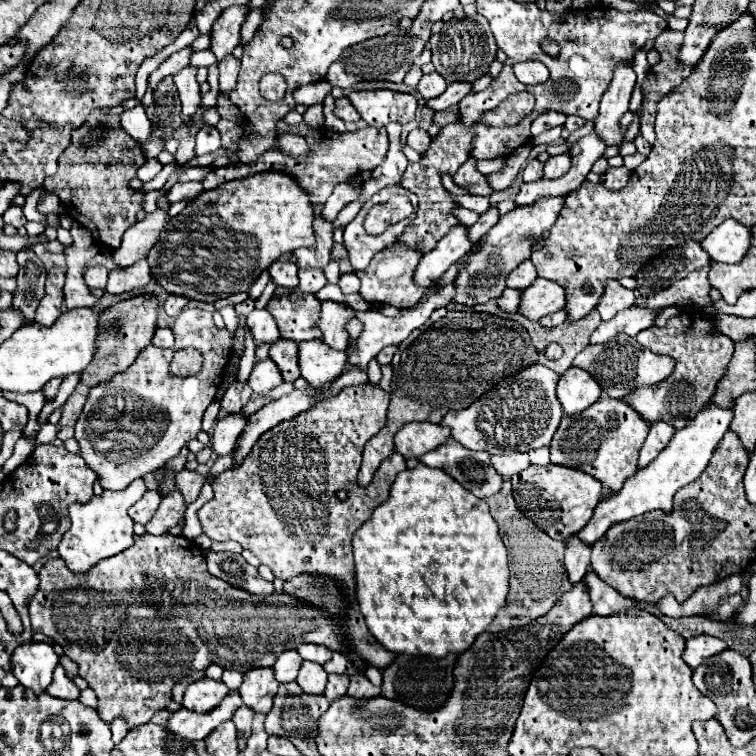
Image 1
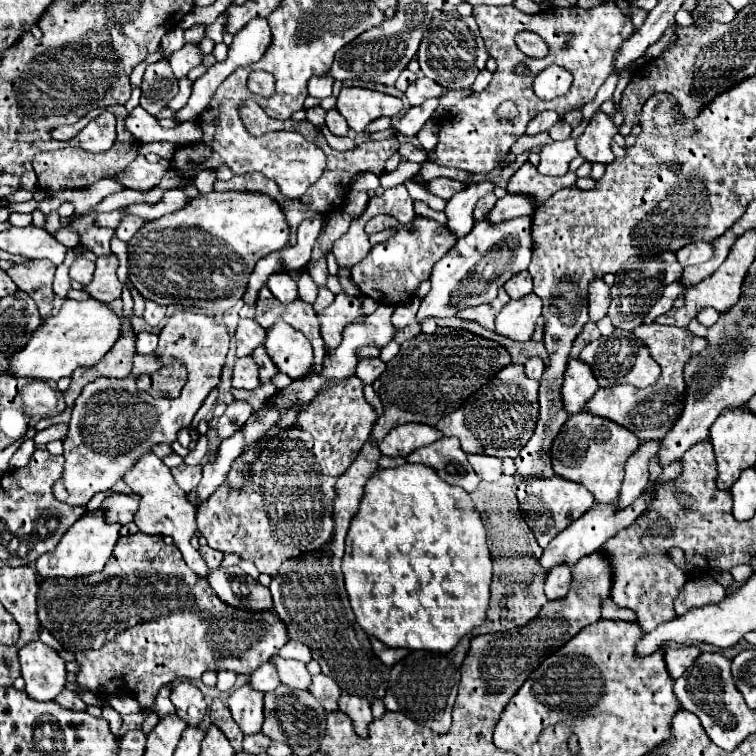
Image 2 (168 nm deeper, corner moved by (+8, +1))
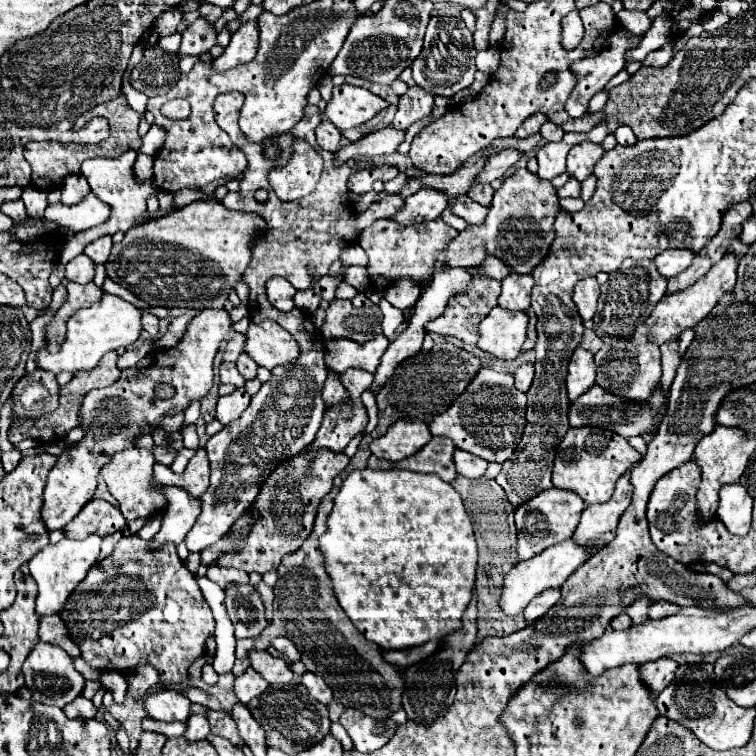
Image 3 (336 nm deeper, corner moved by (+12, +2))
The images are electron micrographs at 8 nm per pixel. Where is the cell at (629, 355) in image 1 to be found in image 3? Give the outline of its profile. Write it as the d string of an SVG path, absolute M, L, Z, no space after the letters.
M616 339L614 347L606 345L602 347L596 355L594 361L598 365L598 373L596 373L596 385L600 385L602 389L626 399L626 401L636 401L636 403L646 403L658 381L662 375L660 369L660 349L656 343L642 343L642 345L634 345L628 339Z

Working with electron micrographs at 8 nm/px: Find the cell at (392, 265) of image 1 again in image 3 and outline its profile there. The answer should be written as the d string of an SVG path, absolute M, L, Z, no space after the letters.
M440 217L428 223L408 225L408 227L402 227L390 219L378 219L360 233L358 241L370 259L368 273L370 273L372 285L376 289L386 289L386 285L396 283L400 277L412 277L418 283L424 281L432 273L434 259L446 249L448 241L454 239L456 235L458 231L446 225Z

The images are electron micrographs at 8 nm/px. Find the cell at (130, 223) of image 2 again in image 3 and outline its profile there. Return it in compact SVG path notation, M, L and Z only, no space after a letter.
M102 237L102 239L96 239L96 241L88 243L84 247L84 253L88 257L92 257L96 263L106 263L110 247L112 247L112 237Z

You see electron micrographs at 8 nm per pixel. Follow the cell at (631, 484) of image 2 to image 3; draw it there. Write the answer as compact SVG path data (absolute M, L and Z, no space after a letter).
M626 471L614 489L614 495L602 505L588 505L582 513L582 519L572 535L578 547L584 547L590 555L602 549L612 537L616 537L616 525L630 505L632 485L630 485L630 471Z

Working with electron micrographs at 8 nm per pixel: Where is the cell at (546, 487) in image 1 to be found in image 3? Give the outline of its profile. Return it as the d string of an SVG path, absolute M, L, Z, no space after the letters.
M556 487L536 495L532 501L520 505L516 509L516 535L518 535L516 561L526 561L534 555L540 555L544 549L552 547L564 539L570 539L576 525L580 523L582 511L584 511L584 501L580 501L580 497L576 497L576 493L556 489Z

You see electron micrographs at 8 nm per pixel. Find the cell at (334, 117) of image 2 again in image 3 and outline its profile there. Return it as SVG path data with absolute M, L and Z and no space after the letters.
M322 121L316 129L316 143L324 151L336 151L340 147L340 133L330 121Z

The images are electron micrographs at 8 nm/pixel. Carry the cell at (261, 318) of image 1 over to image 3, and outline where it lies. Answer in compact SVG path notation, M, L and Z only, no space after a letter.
M236 333L236 335L228 341L222 359L224 359L224 361L236 361L236 357L238 357L238 355L242 353L242 349L244 349L244 339L246 339L246 335Z

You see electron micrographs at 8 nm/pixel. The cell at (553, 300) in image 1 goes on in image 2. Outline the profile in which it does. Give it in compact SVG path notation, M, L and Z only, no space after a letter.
M534 292L526 294L524 298L510 300L496 316L496 332L518 342L530 340L540 314L542 298L536 296Z

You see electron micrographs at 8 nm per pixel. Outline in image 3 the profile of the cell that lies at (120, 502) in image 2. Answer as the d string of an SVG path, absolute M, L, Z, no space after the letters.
M92 499L64 527L64 535L68 539L76 539L76 531L78 531L78 537L88 537L90 533L96 533L98 537L106 537L122 531L124 525L126 525L126 519L116 507L112 507L108 501Z

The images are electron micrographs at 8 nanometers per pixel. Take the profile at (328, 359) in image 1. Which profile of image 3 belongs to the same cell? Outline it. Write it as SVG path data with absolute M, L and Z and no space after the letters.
M264 319L258 325L250 323L246 331L244 351L266 369L274 369L276 365L294 363L300 355L296 341L288 335L276 321Z

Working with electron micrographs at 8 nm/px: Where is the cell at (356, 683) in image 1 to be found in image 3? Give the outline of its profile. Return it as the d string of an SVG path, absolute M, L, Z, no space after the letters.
M346 709L340 717L340 725L348 731L354 741L354 749L360 753L374 753L396 733L396 721L382 725L378 719L372 719L358 709Z

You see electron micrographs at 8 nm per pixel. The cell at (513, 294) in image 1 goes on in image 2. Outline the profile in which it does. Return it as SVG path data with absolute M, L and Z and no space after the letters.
M500 288L498 290L498 296L492 304L480 304L480 306L472 306L472 308L464 308L458 312L460 318L466 318L466 320L476 320L480 322L484 328L488 330L494 330L494 322L496 322L496 314L500 314L502 306L510 300L510 296Z

